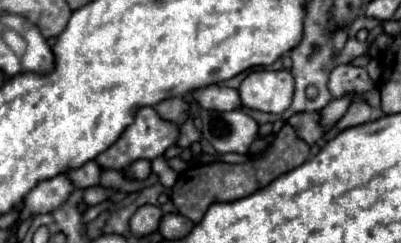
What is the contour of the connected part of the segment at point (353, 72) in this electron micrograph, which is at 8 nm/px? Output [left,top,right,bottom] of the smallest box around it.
[328,64,374,98]

